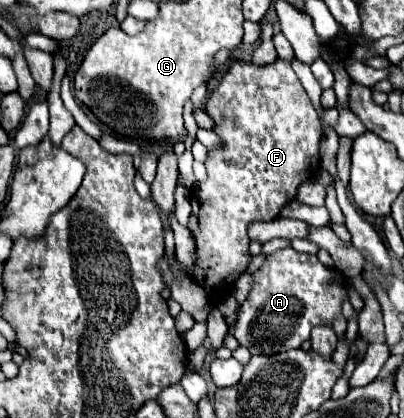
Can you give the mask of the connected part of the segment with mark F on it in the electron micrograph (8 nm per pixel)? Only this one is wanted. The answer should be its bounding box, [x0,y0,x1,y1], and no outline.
[187,60,323,296]

